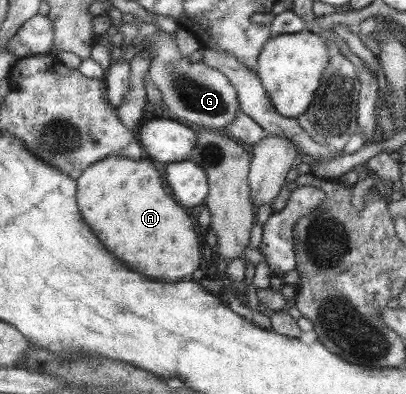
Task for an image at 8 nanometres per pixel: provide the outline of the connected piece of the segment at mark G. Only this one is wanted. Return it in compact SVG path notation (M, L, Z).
M158 29L147 38L154 50L151 79L162 90L165 110L175 119L197 128L201 126L218 130L228 128L242 110L238 88L220 69L214 69L204 61L184 57L178 49L176 36L177 30L170 33Z

